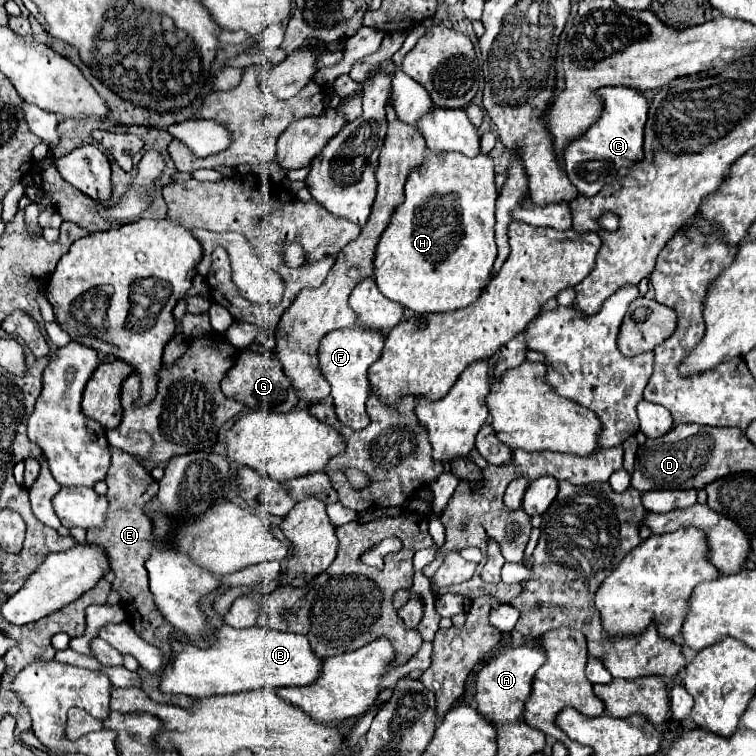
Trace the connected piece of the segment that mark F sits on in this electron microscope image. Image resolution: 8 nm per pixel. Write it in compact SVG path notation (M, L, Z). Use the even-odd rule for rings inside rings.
M362 325L352 329L338 329L328 333L318 349L320 355L320 369L324 377L332 385L332 399L336 405L338 419L352 429L362 429L370 425L370 417L364 411L364 403L370 397L370 381L368 381L368 369L374 361L378 361L382 349L384 349L386 333L380 329L364 329Z

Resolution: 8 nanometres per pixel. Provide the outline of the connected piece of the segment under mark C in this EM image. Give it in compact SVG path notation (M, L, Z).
M604 87L602 91L604 111L600 119L564 151L564 169L578 193L594 197L622 167L632 167L644 157L644 125L648 113L648 101L640 91L630 87Z

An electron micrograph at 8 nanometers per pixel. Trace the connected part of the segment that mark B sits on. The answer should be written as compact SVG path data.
M222 625L216 631L216 643L212 647L196 647L192 643L178 643L178 641L172 647L178 653L174 653L174 659L166 665L166 671L162 675L160 689L164 693L212 697L212 695L242 693L242 691L254 691L254 689L282 689L282 687L294 687L294 685L310 685L310 681L316 681L318 673L322 671L322 659L318 659L318 655L310 649L310 643L304 635L272 631L264 627L234 629L230 625Z

